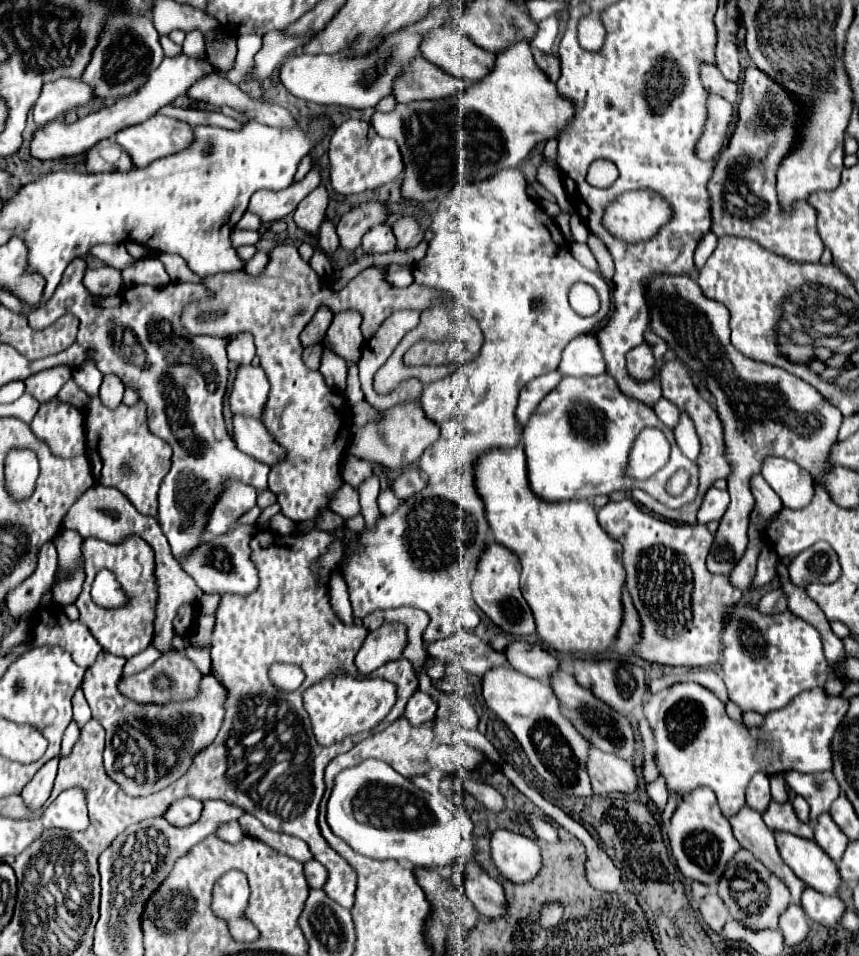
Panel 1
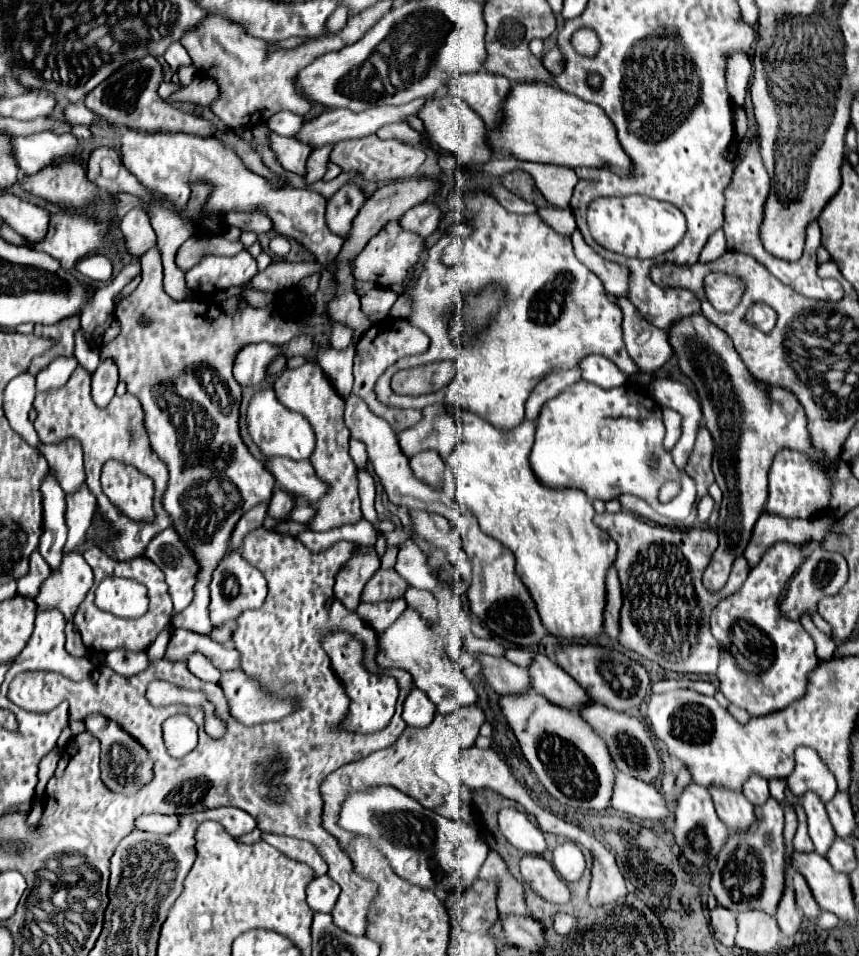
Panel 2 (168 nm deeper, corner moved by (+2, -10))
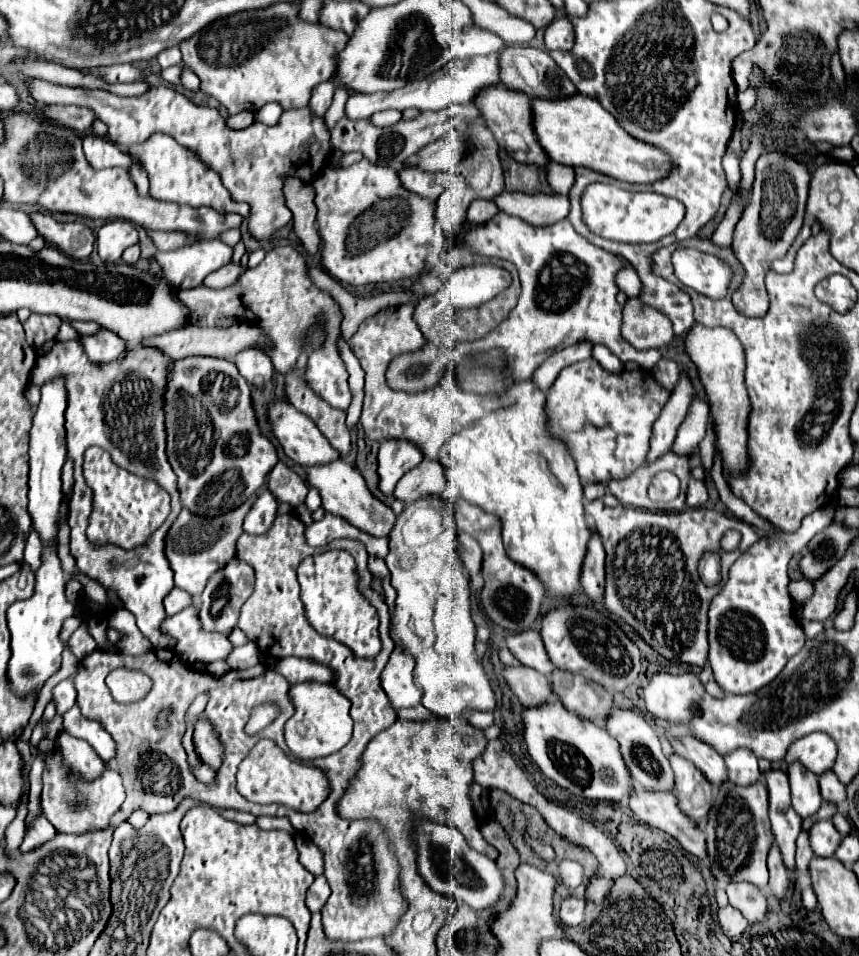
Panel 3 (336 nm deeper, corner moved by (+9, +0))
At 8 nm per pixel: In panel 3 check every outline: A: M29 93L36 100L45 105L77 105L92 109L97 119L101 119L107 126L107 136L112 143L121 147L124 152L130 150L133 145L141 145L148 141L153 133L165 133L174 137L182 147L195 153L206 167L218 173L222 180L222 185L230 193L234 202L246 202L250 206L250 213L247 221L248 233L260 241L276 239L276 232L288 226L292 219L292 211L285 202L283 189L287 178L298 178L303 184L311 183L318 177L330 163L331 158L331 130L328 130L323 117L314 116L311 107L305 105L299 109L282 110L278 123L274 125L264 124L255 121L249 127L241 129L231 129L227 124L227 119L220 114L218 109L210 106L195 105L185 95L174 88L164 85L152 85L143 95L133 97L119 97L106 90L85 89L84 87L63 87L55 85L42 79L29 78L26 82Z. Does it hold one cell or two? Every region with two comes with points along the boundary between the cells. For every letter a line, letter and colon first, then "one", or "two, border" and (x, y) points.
A: one

